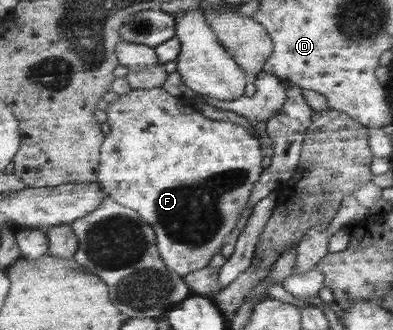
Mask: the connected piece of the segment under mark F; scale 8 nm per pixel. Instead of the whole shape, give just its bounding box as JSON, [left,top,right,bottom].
[98,87,263,276]

